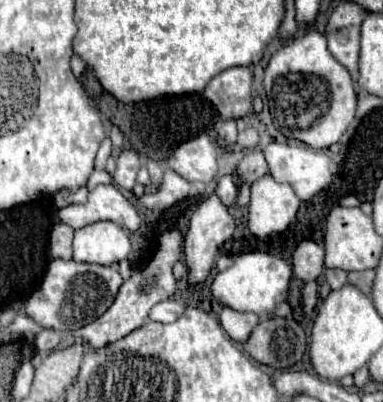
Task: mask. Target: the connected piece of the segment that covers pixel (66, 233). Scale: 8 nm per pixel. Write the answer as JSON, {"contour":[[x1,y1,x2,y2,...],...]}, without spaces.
{"contour":[[64,223,54,225,50,235,50,255,60,259,72,259,72,239,74,239,72,227]]}

